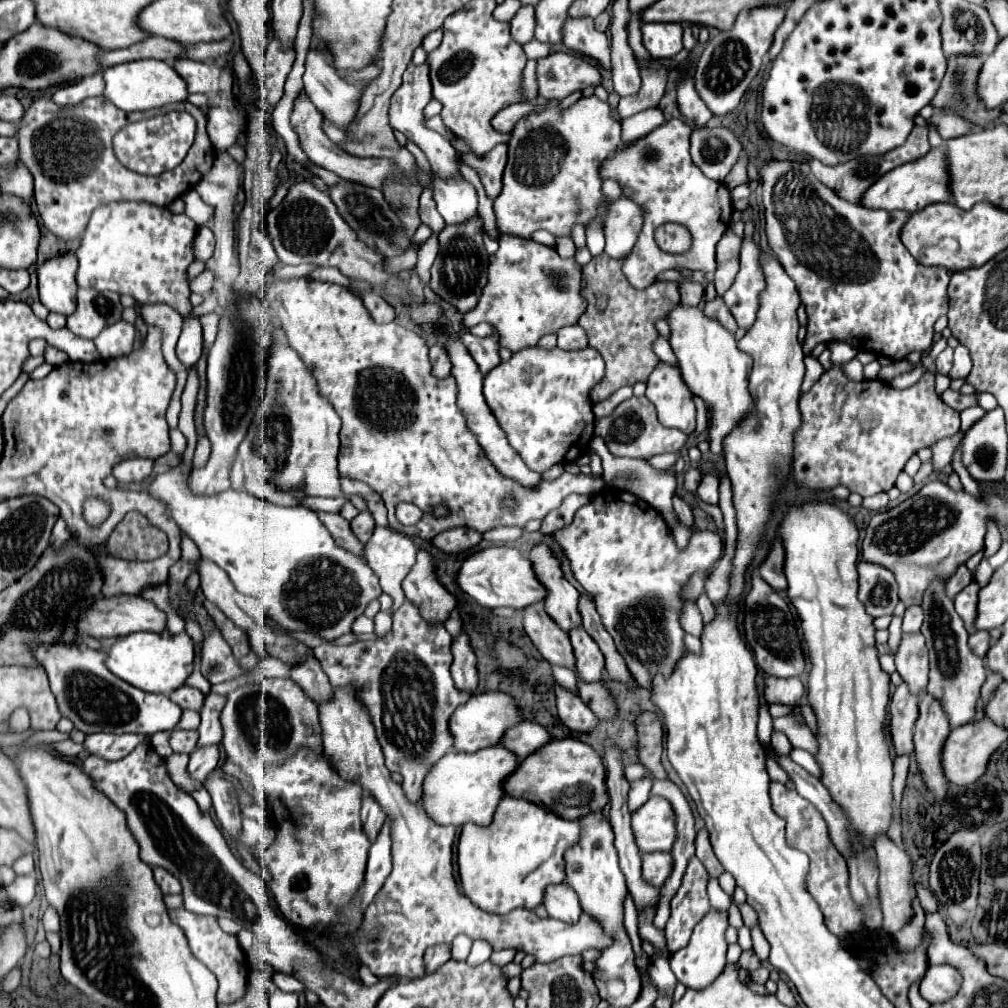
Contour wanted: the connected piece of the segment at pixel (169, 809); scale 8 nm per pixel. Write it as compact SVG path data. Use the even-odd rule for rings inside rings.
M143 743L131 755L119 761L105 761L89 755L83 761L83 769L95 779L95 787L103 791L119 809L127 815L127 825L141 847L141 859L147 865L163 867L179 877L183 885L183 905L197 915L229 917L251 929L257 915L257 903L269 897L263 891L263 899L255 895L255 903L247 895L239 895L243 887L237 885L237 873L253 873L241 865L229 851L221 831L209 815L201 813L195 799L179 791L167 775L165 761L153 751L151 743ZM227 891L227 893L225 893Z

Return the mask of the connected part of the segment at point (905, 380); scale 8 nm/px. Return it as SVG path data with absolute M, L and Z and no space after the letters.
M919 365L919 367L915 367L911 373L905 373L905 375L901 375L901 377L895 377L895 379L891 381L891 385L893 385L895 389L907 389L907 387L915 385L915 383L925 375L925 371L927 371L927 367Z

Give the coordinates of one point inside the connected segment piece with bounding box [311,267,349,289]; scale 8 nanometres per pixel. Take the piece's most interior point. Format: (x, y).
(331, 274)

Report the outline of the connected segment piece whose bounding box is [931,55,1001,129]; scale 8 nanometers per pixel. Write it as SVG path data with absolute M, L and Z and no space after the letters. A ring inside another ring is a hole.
M951 55L947 59L947 71L945 71L945 77L941 81L941 87L939 91L935 93L931 105L939 111L939 109L947 109L949 113L953 115L959 115L963 117L965 121L973 123L975 127L979 129L985 129L985 127L991 127L991 125L997 125L1001 123L1001 109L995 107L987 107L981 99L979 99L979 93L977 93L977 77L979 77L979 71L983 67L983 61L979 55Z

